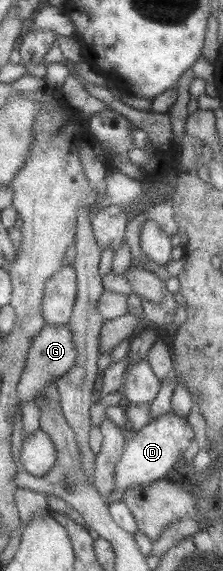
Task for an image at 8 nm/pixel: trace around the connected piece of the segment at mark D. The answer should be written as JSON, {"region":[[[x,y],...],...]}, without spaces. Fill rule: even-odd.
{"region":[[[173,412],[161,415],[150,422],[144,429],[136,432],[126,444],[124,453],[117,461],[115,486],[117,491],[124,492],[138,486],[149,486],[157,481],[167,479],[167,471],[178,468],[184,450],[195,440],[195,432],[187,422],[187,417]]]}

